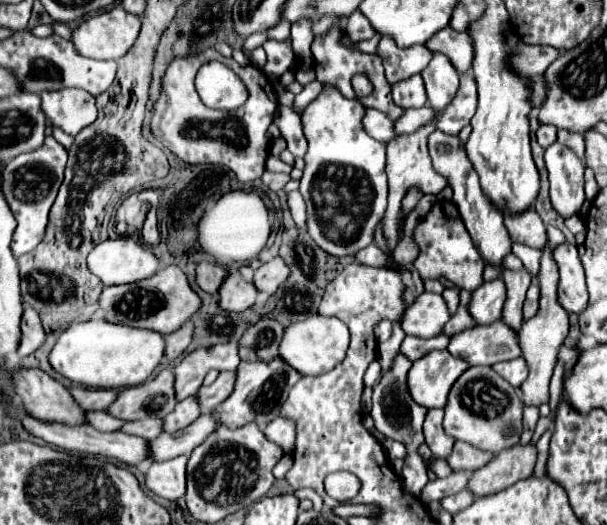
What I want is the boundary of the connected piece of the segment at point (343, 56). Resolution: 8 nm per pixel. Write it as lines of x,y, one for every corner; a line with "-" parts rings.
337,29
329,31
327,35
315,37
315,41
313,41
313,45
311,45
311,53
313,53
315,71
317,71
317,81
329,83
329,85
337,87
345,97
353,99
353,97
355,97
355,91
353,91
353,87
351,87
351,79
355,77
355,73
363,73
363,75
369,77
369,81
371,81
371,85
373,85
373,91
371,91
371,95
361,97
361,105
363,105
363,107
379,109
379,111
383,111
391,121
397,121
397,119
403,115
403,109
401,109
399,105
395,105
393,99
391,99
391,95
389,95
389,83
387,83
387,79
385,79
381,59
379,59
377,55
365,55
365,53
351,51
351,49
347,49
347,47
341,47
339,37
341,37
341,31
337,31

